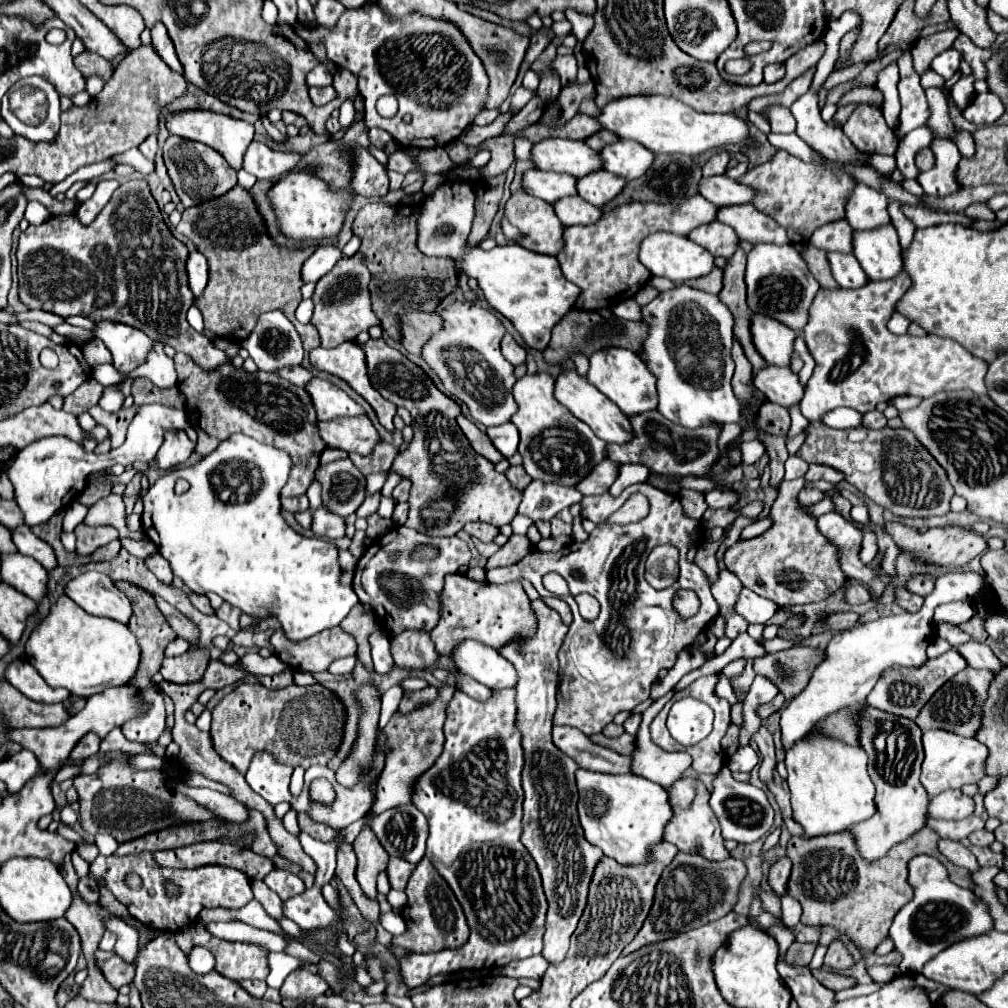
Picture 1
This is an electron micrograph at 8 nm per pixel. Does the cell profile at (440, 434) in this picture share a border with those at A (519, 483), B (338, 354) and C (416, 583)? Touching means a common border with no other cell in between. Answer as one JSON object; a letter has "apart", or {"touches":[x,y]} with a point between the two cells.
{"A":{"touches":[511,483]},"B":{"touches":[371,380]},"C":{"touches":[428,533]}}

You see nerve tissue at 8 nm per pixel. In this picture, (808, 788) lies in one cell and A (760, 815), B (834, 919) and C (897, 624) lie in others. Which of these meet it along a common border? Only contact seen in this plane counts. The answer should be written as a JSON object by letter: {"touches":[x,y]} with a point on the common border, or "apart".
{"A":"apart","B":{"touches":[828,833]},"C":{"touches":[798,740]}}

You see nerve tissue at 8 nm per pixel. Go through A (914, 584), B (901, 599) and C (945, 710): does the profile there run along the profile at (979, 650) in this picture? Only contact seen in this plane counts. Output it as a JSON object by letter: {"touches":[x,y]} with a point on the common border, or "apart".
{"A":"apart","B":"apart","C":{"touches":[982,668]}}

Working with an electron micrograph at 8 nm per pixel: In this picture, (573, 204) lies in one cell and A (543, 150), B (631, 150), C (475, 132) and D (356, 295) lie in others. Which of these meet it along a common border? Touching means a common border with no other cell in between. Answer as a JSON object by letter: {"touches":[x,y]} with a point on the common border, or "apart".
{"A":"apart","B":"apart","C":"apart","D":"apart"}

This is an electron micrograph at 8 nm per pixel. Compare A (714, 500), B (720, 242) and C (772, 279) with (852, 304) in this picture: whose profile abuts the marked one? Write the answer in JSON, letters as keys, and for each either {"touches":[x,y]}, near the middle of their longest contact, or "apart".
{"A":"apart","B":"apart","C":{"touches":[809,309]}}

